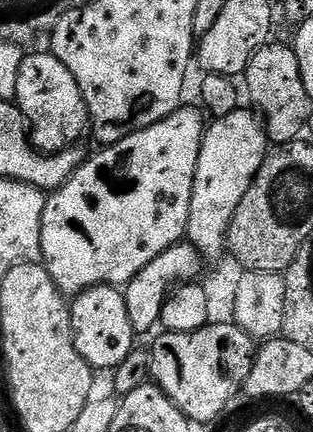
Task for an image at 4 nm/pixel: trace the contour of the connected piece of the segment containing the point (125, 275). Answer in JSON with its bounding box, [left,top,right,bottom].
[41,105,205,297]

